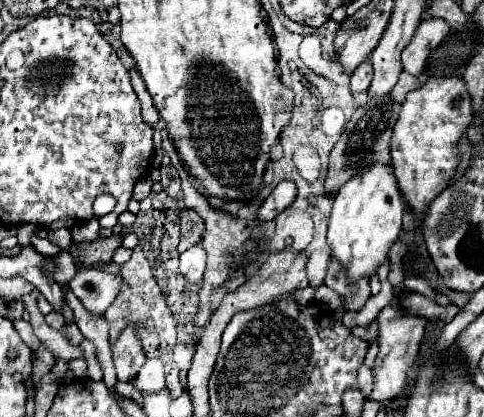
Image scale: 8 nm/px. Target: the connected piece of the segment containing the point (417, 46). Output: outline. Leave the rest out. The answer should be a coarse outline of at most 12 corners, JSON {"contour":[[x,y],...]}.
{"contour":[[426,19],[402,51],[402,69],[420,75],[428,55],[450,31]]}

